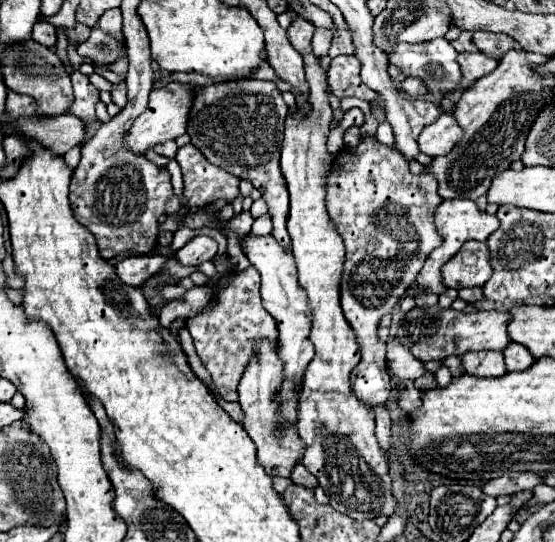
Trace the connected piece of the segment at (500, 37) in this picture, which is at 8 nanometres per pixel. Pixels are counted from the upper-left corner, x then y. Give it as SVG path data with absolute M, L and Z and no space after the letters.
M475 32L475 38L473 38L475 46L485 52L485 54L493 54L497 58L501 58L505 52L509 50L517 50L521 52L523 48L513 40L509 38L507 34L493 34L493 32Z

